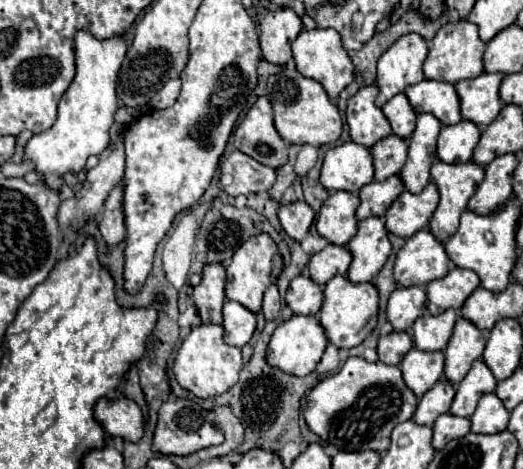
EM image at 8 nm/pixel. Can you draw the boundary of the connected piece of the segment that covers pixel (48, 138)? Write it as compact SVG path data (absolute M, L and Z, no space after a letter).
M89 31L75 35L77 75L59 101L59 117L55 125L39 135L33 135L25 145L25 157L35 163L35 171L43 173L43 183L55 191L63 187L63 175L77 175L89 155L101 155L109 145L109 131L117 113L115 83L121 63L127 53L123 37L99 41Z

